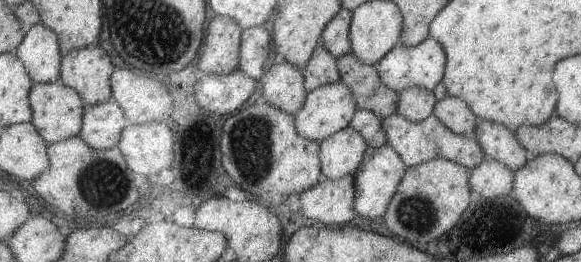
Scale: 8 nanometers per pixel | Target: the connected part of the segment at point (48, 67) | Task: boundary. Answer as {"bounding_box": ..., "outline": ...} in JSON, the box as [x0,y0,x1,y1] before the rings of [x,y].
{"bounding_box":[17,24,64,82],"outline":[[[37,24],[26,32],[24,42],[19,46],[17,54],[21,58],[21,61],[28,67],[29,75],[32,76],[34,82],[61,82],[64,54],[57,32],[47,27],[47,25]]]}

